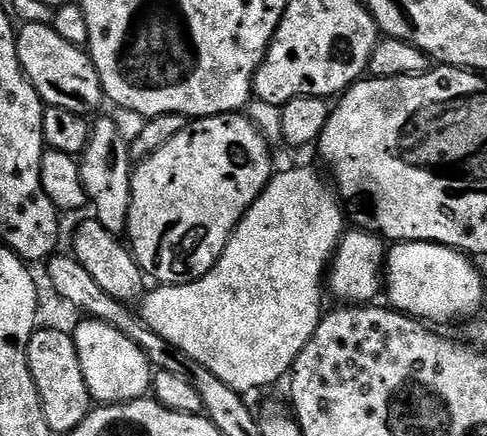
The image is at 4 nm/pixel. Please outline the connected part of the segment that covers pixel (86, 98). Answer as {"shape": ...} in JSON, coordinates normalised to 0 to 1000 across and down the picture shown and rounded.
{"shape":[[[64,50],[49,69],[37,71],[35,94],[47,163],[97,243],[142,248],[142,257],[187,266],[216,234],[211,195],[203,188],[203,167],[187,142],[185,122],[168,106],[142,101],[142,92],[125,92],[111,57]]]}

